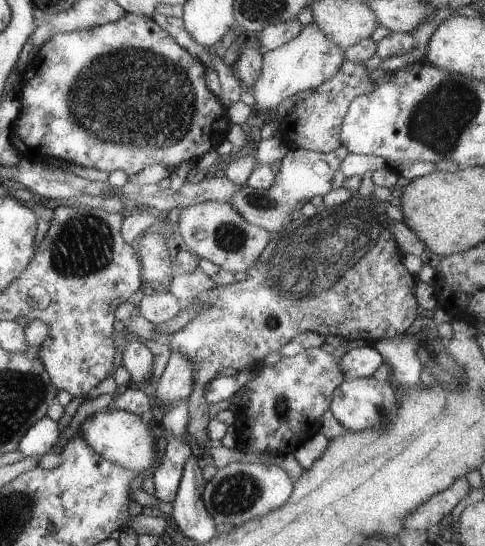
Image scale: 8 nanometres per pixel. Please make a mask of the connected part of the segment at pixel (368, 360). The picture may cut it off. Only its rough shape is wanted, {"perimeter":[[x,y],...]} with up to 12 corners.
{"perimeter":[[369,343],[339,360],[344,379],[372,377],[384,363]]}

